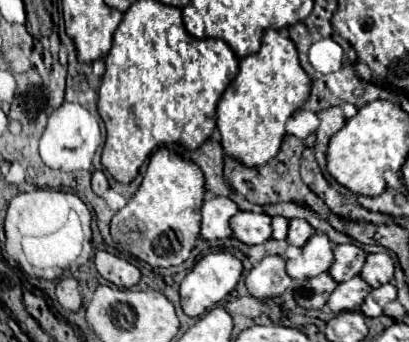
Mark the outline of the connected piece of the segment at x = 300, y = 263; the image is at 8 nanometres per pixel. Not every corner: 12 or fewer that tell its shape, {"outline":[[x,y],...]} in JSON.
{"outline":[[315,233],[301,255],[287,261],[295,281],[325,273],[333,261],[333,243]]}

